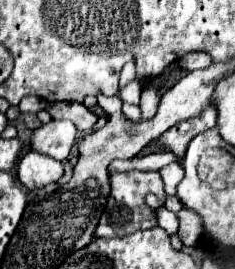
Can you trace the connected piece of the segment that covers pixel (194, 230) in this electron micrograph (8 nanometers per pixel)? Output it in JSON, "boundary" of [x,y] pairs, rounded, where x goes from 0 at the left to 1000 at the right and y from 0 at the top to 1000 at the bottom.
{"boundary":[[[779,773],[779,781],[762,781],[753,796],[762,796],[762,818],[770,818],[753,870],[762,870],[762,885],[779,892],[779,907],[796,907],[796,914],[838,907],[847,885],[864,877],[864,862],[872,862],[847,796],[821,788],[821,781],[804,781],[804,773]]]}

